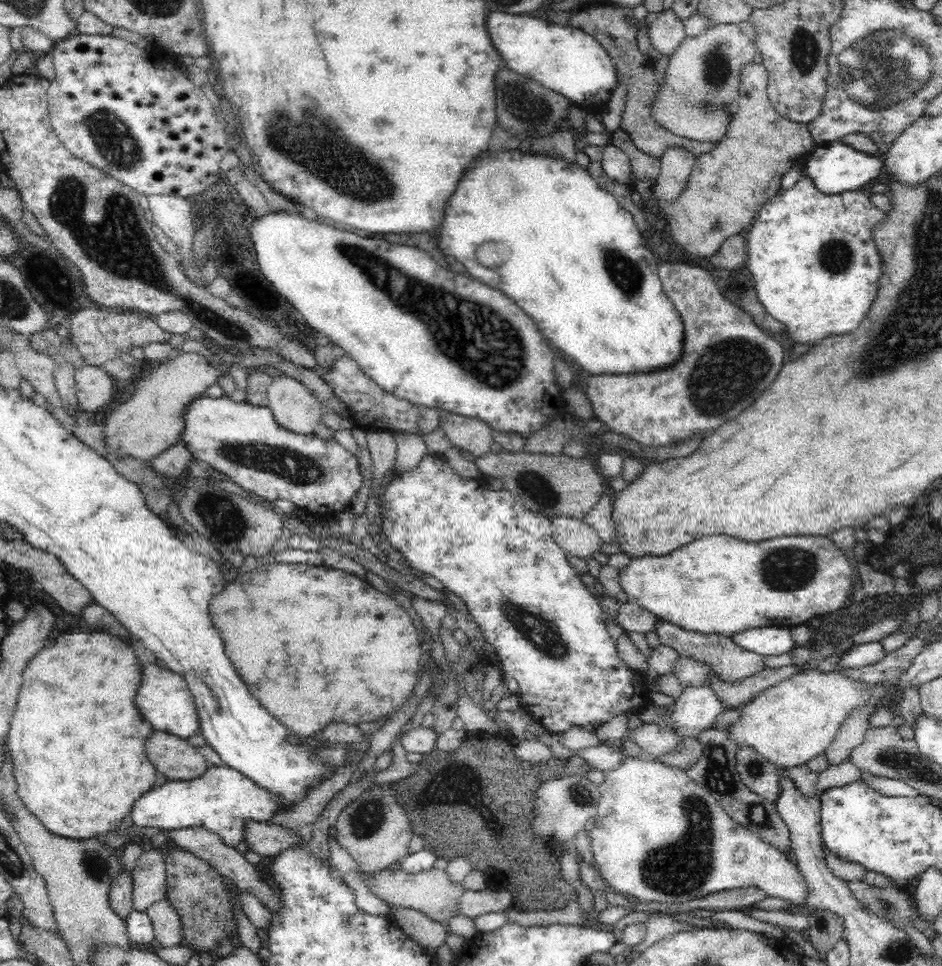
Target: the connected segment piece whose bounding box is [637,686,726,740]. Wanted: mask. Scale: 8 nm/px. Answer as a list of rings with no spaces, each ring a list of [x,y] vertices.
[[[694,686],[683,689],[671,712],[660,711],[648,702],[637,715],[644,723],[669,727],[677,736],[687,740],[699,738],[704,730],[712,728],[716,716],[722,714],[724,709],[710,686]]]

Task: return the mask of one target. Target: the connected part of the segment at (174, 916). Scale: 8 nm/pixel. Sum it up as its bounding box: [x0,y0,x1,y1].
[146,898,182,947]

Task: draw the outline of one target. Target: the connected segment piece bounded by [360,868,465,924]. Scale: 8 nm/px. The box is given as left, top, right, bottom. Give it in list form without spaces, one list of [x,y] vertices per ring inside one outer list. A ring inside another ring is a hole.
[[[430,868],[418,874],[408,874],[406,871],[384,869],[379,873],[366,875],[361,873],[361,879],[367,889],[374,895],[393,906],[400,906],[407,909],[416,909],[427,914],[430,919],[447,924],[450,918],[459,914],[457,898],[465,891],[460,882],[454,884],[441,869]]]

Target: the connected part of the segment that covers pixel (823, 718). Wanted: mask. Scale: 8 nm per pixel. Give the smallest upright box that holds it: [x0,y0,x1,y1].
[728,669,868,769]

